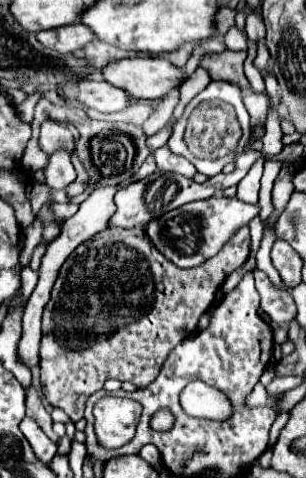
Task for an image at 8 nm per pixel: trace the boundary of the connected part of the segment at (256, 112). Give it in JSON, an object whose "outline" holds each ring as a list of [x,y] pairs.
{"outline":[[[251,87],[249,89],[241,89],[245,107],[251,115],[251,133],[257,125],[263,125],[267,119],[267,113],[271,109],[271,101],[267,97],[267,93],[253,93]]]}

